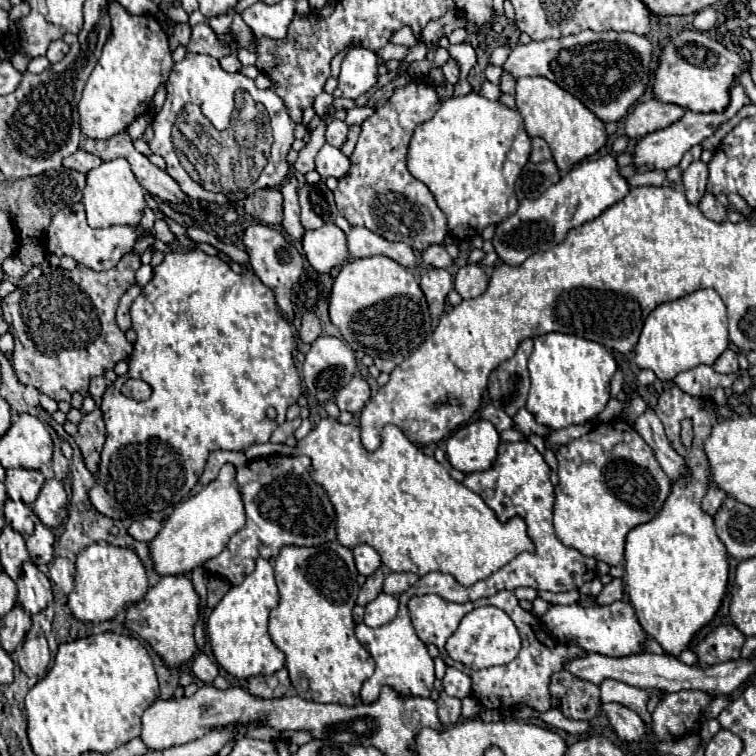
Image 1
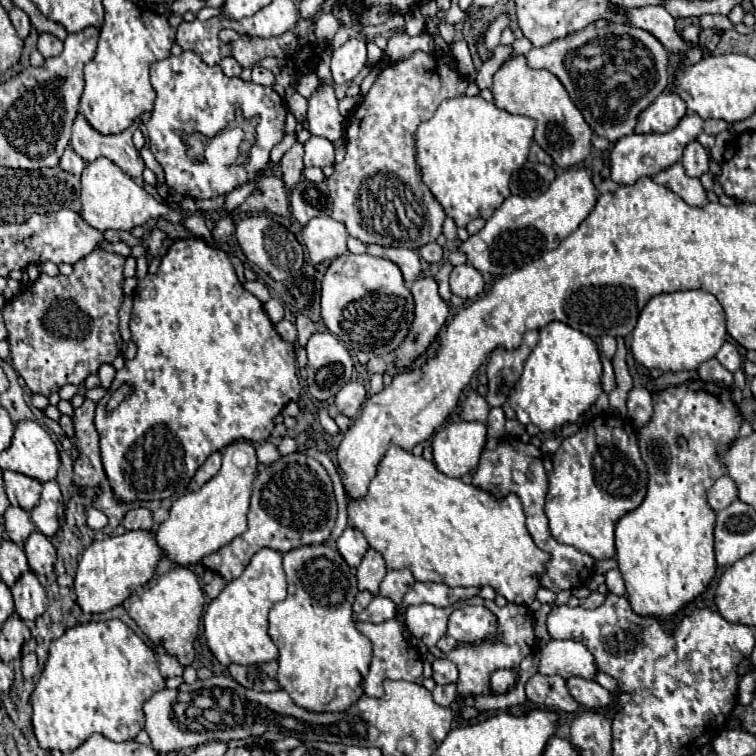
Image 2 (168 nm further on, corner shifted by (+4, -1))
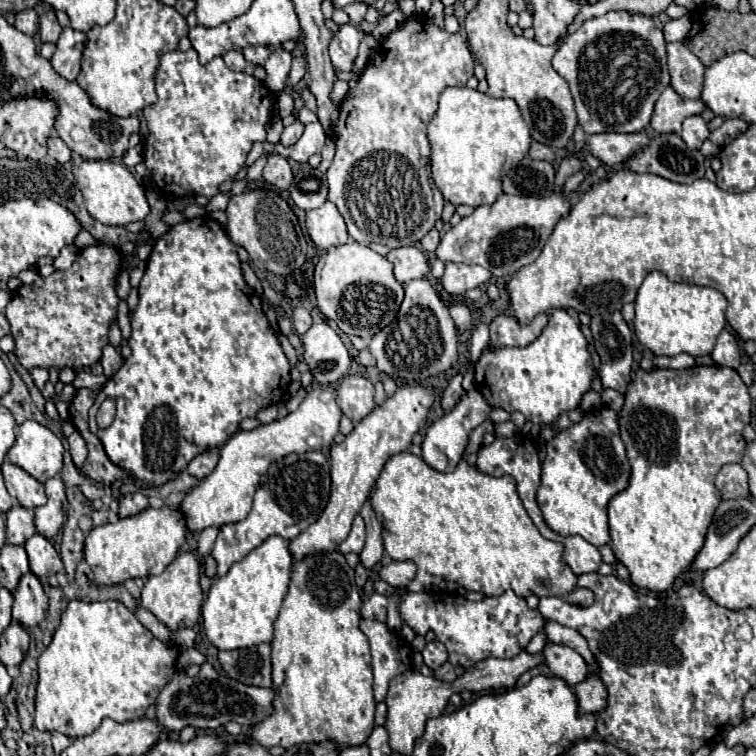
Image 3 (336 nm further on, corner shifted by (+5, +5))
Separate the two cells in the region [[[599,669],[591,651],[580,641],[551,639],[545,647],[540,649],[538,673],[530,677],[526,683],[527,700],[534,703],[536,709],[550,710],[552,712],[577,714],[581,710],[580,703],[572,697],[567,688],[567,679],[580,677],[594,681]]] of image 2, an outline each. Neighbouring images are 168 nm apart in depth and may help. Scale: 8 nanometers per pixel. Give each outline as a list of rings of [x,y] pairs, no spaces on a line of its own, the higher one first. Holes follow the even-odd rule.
[[[551,639],[540,649],[538,673],[543,675],[594,681],[598,672],[591,651],[580,641]]]
[[[535,673],[526,683],[527,700],[534,703],[536,709],[552,712],[577,714],[580,703],[572,697],[566,680],[559,676]]]

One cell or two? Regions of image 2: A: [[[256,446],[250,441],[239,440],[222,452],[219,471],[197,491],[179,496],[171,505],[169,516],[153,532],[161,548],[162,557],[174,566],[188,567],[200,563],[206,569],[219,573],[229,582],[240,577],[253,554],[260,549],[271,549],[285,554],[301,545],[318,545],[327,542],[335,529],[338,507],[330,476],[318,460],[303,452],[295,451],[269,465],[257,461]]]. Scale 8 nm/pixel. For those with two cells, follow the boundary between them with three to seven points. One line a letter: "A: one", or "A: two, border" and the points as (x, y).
A: two, border (258, 462), (246, 512), (247, 528), (217, 550), (207, 554), (202, 561)

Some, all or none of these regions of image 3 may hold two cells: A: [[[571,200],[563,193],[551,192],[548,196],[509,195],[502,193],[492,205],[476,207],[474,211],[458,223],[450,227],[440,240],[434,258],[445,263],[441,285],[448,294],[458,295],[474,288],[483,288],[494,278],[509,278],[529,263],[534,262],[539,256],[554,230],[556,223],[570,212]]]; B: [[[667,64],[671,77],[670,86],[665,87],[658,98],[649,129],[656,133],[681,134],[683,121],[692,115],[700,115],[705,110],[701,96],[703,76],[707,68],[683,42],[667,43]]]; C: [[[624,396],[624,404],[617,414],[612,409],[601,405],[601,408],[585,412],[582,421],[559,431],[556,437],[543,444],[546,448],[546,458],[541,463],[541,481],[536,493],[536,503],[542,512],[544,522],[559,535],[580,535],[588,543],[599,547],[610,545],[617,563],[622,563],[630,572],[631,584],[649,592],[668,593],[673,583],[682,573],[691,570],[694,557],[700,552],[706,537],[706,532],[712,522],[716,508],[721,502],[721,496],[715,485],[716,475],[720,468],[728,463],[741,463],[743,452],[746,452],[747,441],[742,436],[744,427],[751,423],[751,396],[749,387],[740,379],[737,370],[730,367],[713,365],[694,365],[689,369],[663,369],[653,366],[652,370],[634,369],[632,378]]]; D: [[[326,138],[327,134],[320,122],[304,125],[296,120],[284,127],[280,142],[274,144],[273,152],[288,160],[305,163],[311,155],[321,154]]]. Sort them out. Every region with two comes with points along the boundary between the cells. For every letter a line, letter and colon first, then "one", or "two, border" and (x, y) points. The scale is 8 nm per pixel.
A: two, border (445, 263), (448, 261), (460, 261), (468, 264), (479, 264), (493, 277)
B: two, border (670, 86), (683, 98), (700, 99)
C: two, border (617, 414), (619, 436), (625, 448), (630, 470), (625, 487), (606, 505), (609, 543)
D: two, border (305, 125), (301, 135), (293, 143), (289, 145), (280, 143)

